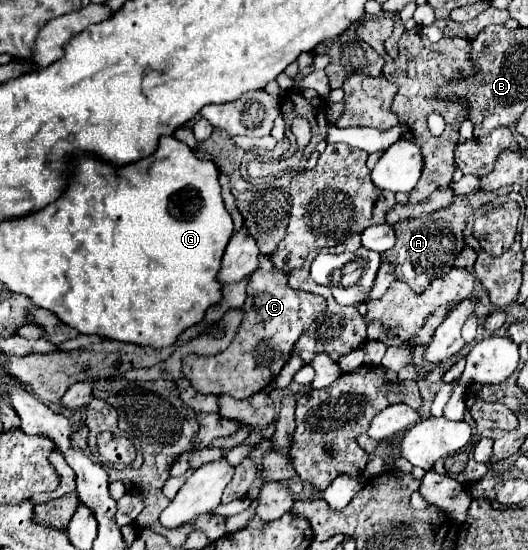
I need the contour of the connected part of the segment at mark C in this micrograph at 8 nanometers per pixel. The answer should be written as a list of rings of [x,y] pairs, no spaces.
[[[260,256],[260,268],[248,280],[248,298],[244,302],[244,322],[232,344],[216,356],[186,356],[182,374],[200,394],[230,394],[236,400],[248,398],[264,390],[290,360],[292,348],[300,334],[326,310],[326,300],[294,290],[284,272],[272,266],[266,256]]]

